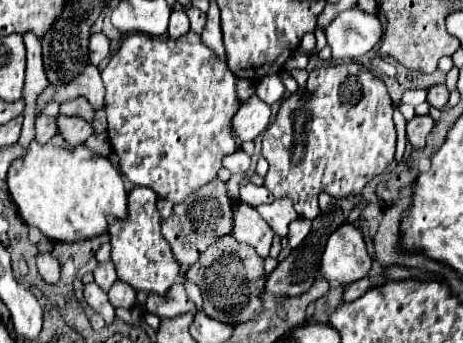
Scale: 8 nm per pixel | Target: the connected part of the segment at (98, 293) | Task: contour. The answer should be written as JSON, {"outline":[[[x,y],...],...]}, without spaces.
{"outline":[[[96,282],[86,284],[86,288],[84,288],[84,298],[86,298],[86,302],[92,306],[94,312],[98,312],[98,314],[104,316],[106,324],[112,324],[112,322],[114,322],[114,316],[116,316],[114,312],[116,312],[116,308],[110,304],[108,294],[106,294]]]}

